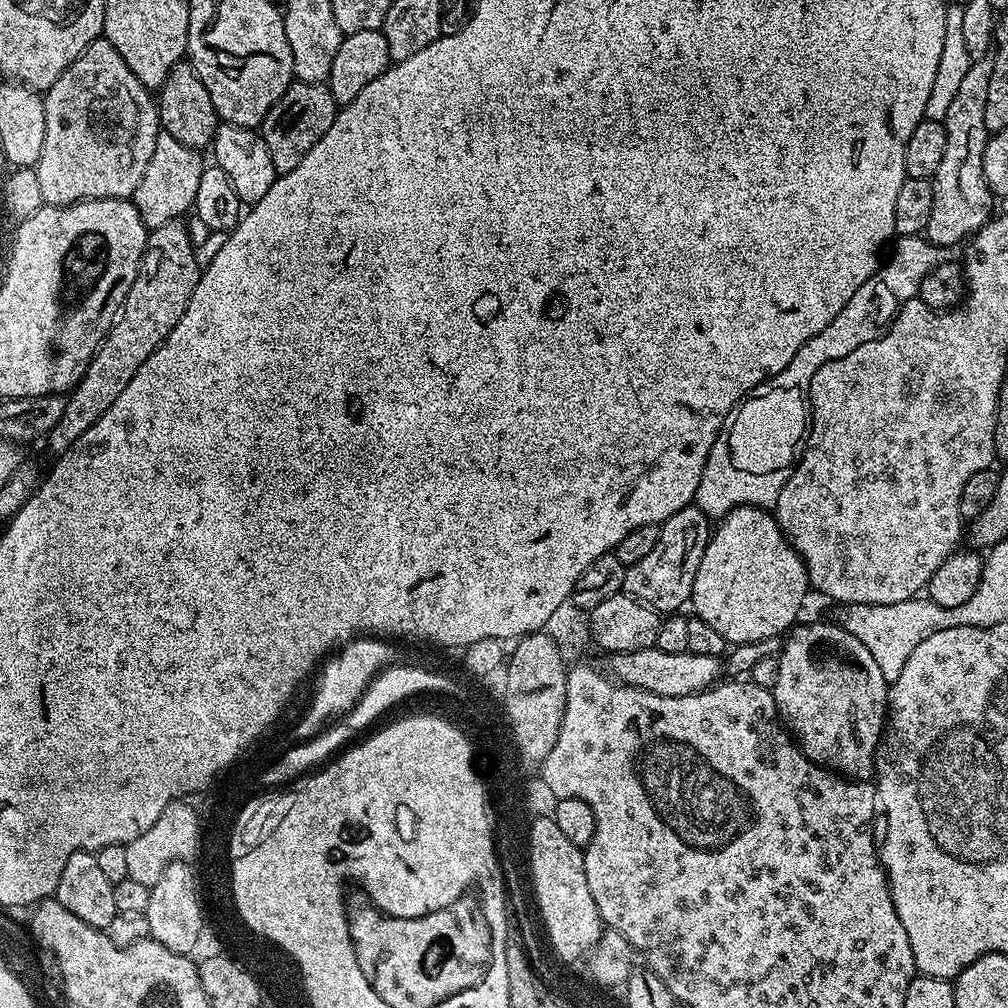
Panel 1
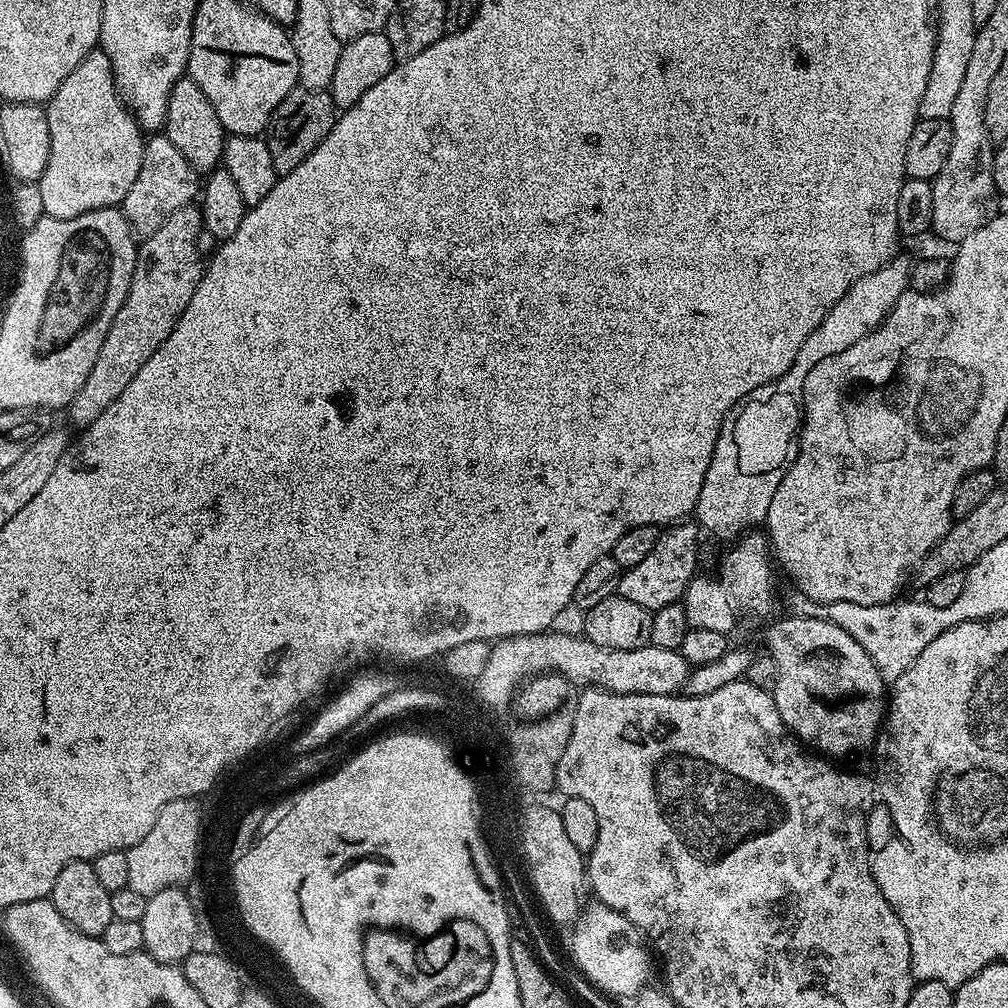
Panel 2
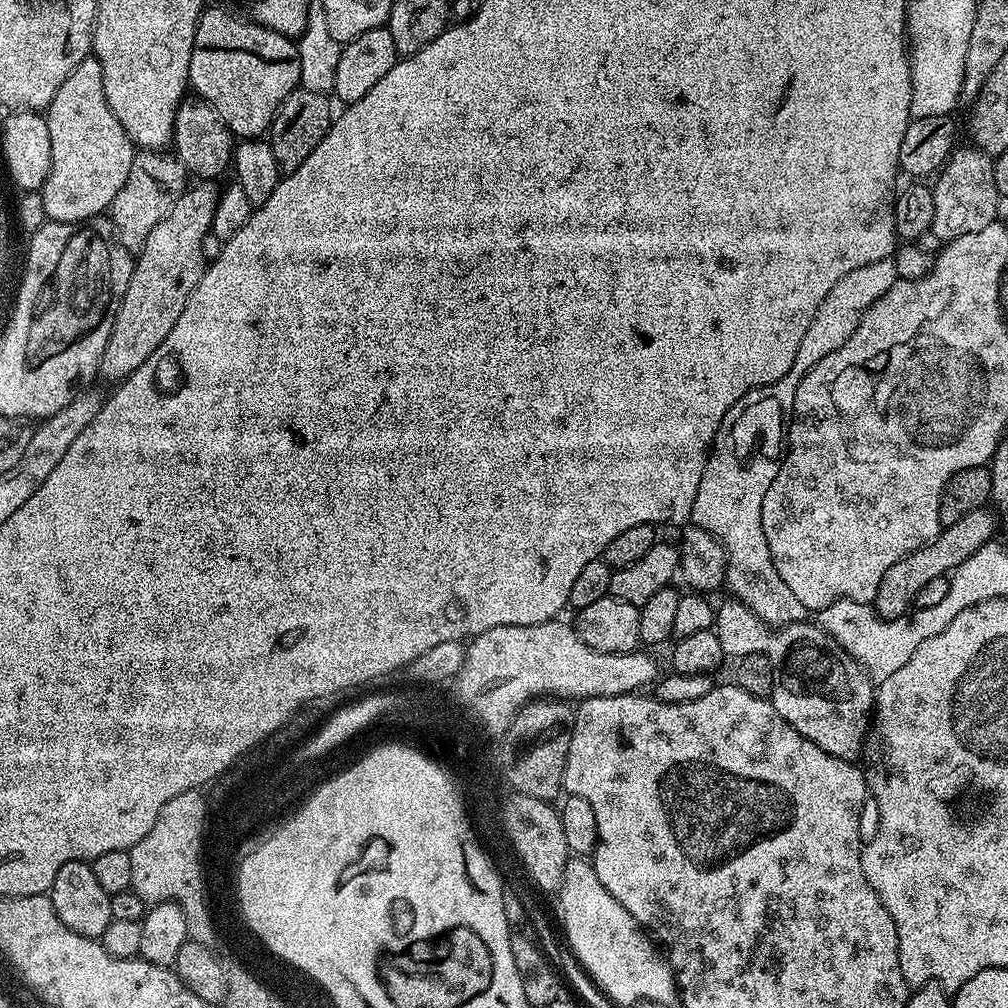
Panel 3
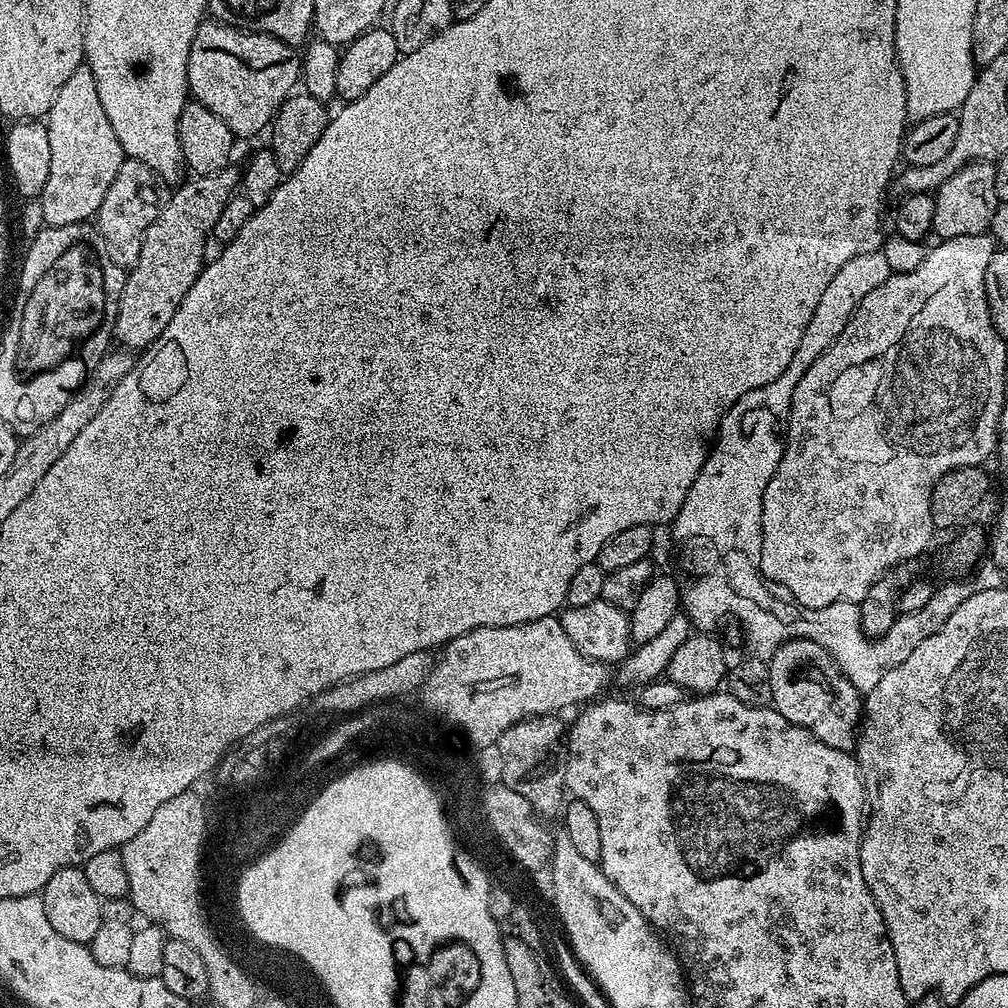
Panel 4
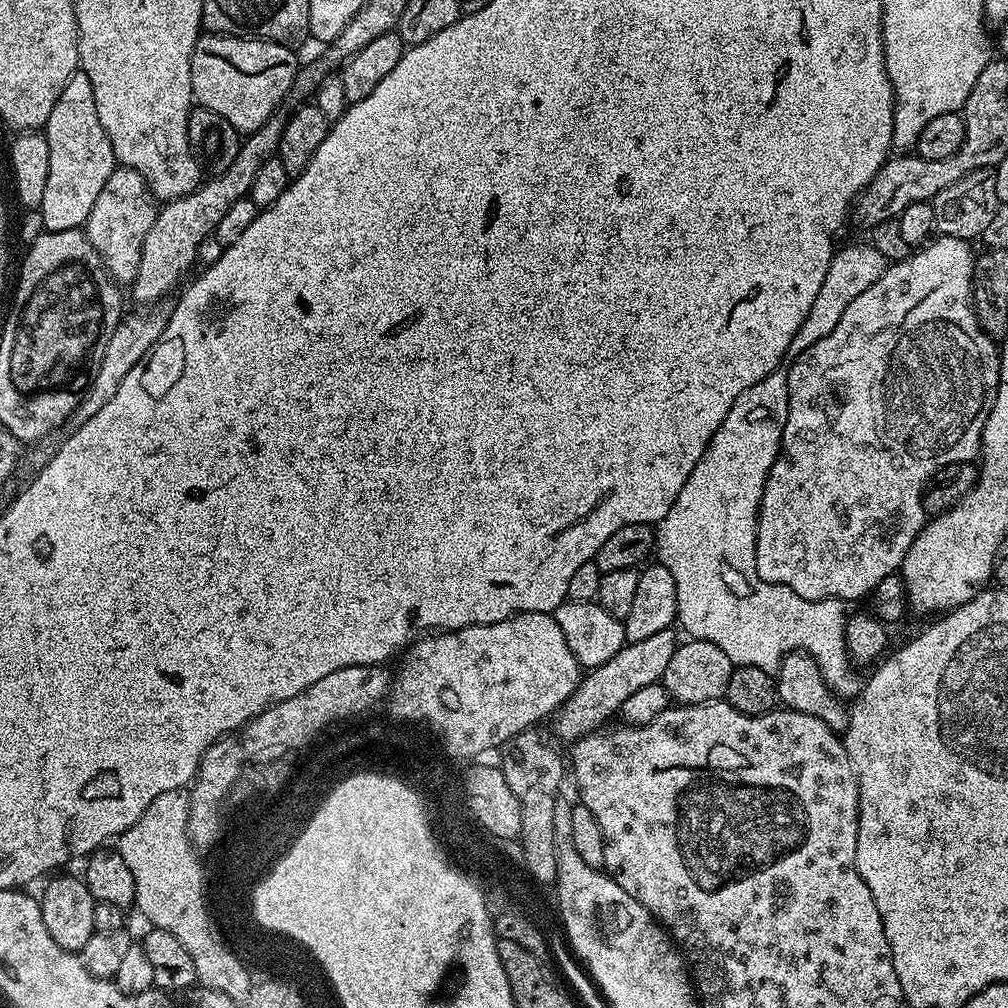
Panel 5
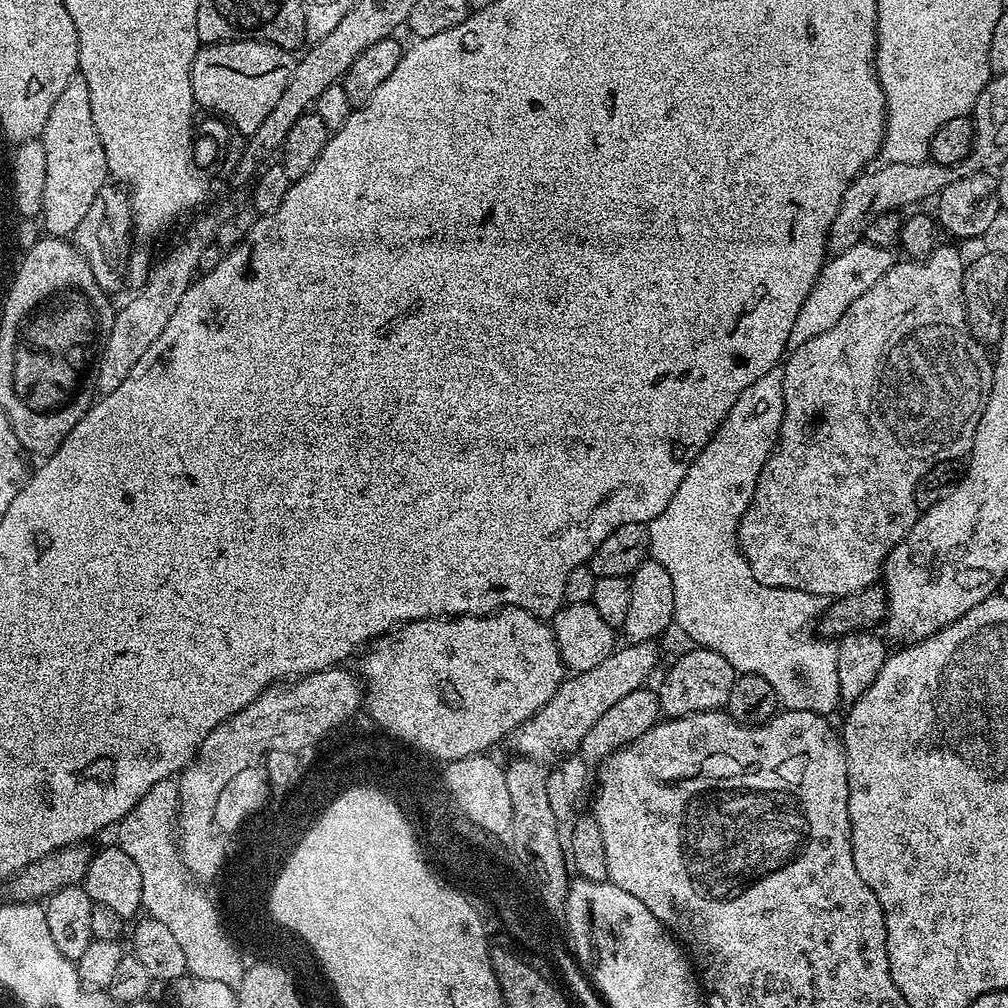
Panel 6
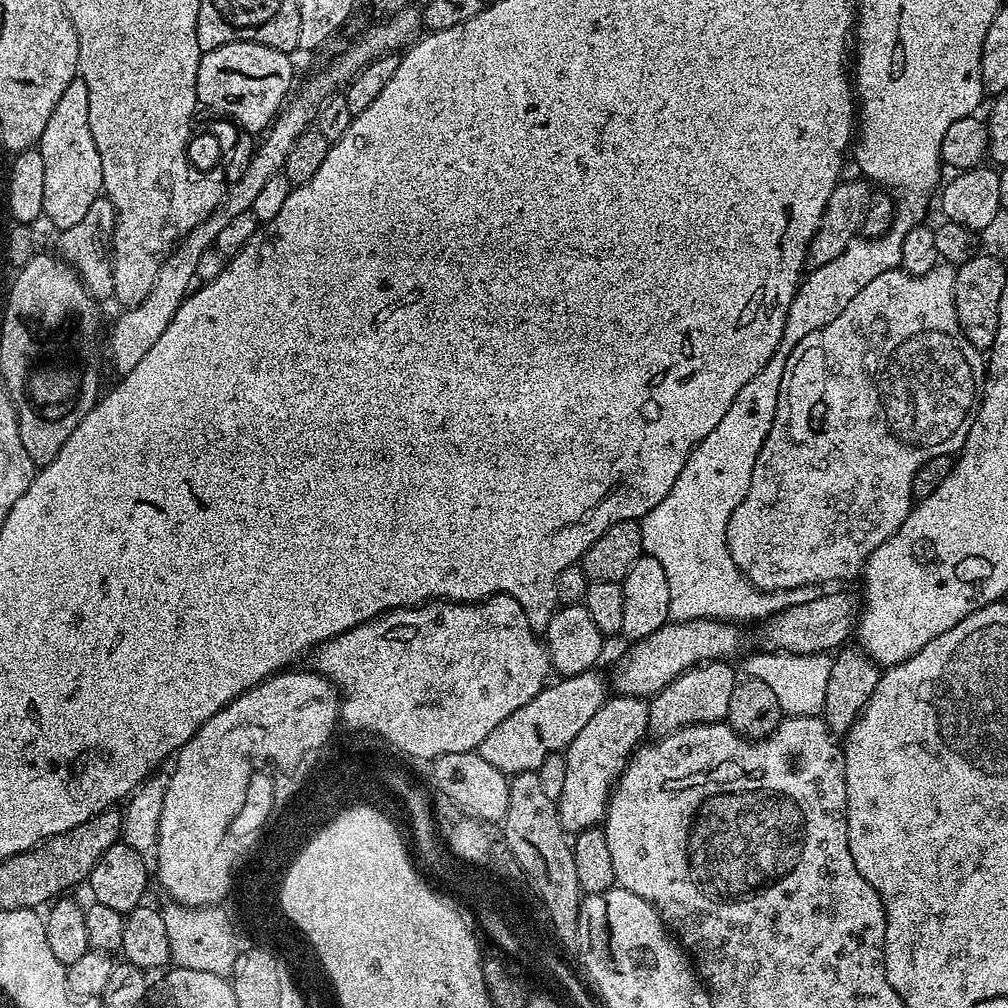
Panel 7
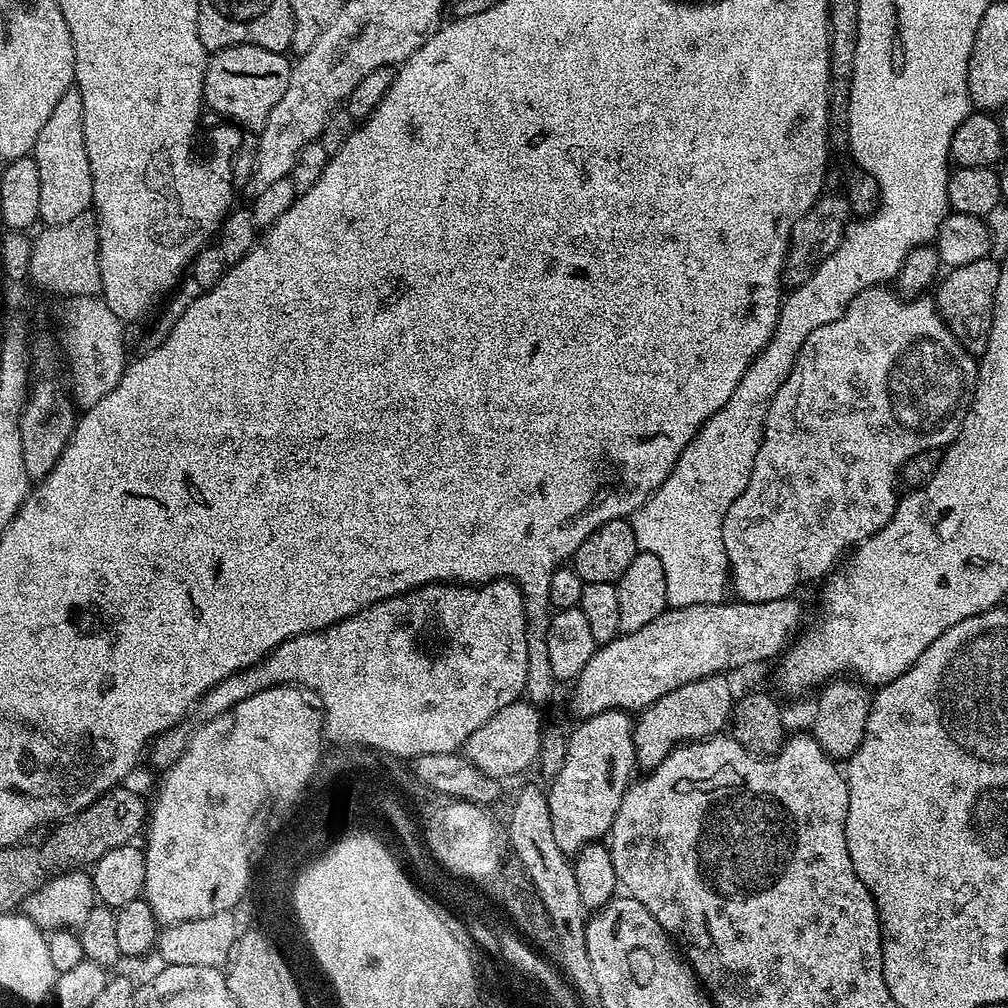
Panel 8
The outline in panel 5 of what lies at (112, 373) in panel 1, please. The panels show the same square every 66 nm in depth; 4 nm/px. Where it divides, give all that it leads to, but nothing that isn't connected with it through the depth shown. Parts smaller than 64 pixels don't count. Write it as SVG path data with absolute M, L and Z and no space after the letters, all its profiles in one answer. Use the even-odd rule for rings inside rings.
M283 111L275 112L261 128L243 137L234 162L215 177L217 180L205 179L190 194L167 201L157 211L154 226L150 226L150 234L146 234L146 242L142 242L142 262L138 266L136 281L130 285L130 292L138 303L158 303L191 270L192 264L197 263L202 240L215 233L218 222L222 222L226 210L230 210L234 202L251 193L258 170L279 153L285 119Z

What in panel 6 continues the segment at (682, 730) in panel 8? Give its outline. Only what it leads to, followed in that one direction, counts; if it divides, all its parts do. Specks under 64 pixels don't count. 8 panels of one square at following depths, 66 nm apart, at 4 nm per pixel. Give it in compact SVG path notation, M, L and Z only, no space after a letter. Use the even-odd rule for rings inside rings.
M699 646L689 649L669 666L668 673L660 680L660 710L668 718L723 709L730 698L730 686L734 686L738 675L722 654Z

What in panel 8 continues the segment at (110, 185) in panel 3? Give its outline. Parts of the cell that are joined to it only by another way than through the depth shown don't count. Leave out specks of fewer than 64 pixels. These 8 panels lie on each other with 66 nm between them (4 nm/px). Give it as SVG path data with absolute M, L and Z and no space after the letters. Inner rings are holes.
M78 91L62 94L50 113L46 126L38 134L31 157L38 166L40 196L38 210L45 225L74 222L83 212L93 207L94 182L90 172L90 158L86 154L86 134L82 134L82 94Z

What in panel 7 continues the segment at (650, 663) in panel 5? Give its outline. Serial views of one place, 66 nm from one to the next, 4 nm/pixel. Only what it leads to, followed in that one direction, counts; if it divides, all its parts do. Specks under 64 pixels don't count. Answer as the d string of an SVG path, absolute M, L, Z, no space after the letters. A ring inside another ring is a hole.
M592 669L580 675L561 677L547 685L534 699L514 710L505 722L494 726L480 743L479 754L498 766L505 775L537 771L552 752L565 751L575 735L594 718L594 713L604 705L608 697L607 681Z

